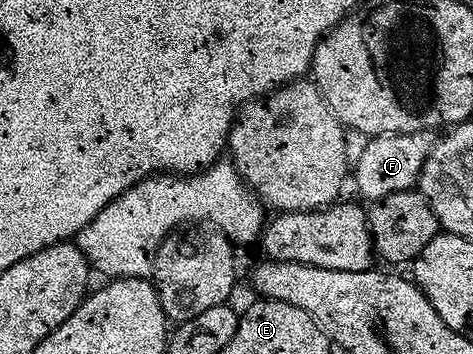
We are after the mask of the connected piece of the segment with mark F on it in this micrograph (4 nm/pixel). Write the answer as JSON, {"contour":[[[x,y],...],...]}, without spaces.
{"contour":[[[428,131],[376,135],[367,138],[364,153],[360,153],[360,157],[352,167],[352,183],[354,179],[359,193],[364,198],[370,199],[369,201],[377,201],[397,191],[411,189],[422,175],[422,166],[430,156],[435,142],[435,136]]]}

